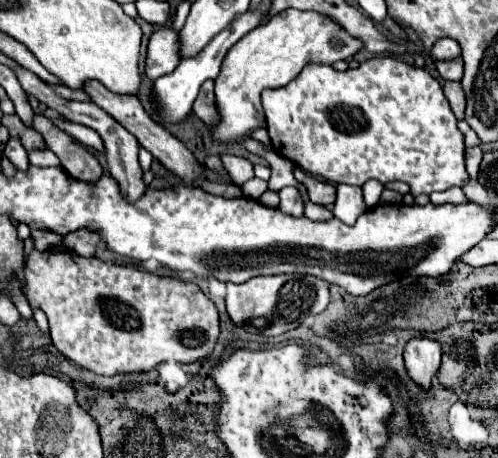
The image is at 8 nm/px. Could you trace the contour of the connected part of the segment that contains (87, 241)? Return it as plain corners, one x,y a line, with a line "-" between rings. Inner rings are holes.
90,229
72,231
64,237
64,247
82,255
82,257
92,257
96,253
98,243
100,243
100,233
90,231

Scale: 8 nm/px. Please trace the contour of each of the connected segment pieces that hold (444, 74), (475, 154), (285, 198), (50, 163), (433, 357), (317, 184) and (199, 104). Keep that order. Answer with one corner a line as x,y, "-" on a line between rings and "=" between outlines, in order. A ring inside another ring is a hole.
462,57
452,61
436,61
436,69
440,77
446,81
460,81
464,73
464,63
462,63
=
472,147
466,151
466,171
472,179
478,177
480,171
480,161
482,161
482,149
480,147
=
284,187
280,189
280,211
292,217
302,217
304,215
304,203
294,187
=
36,149
34,153
30,151
30,153
28,153
28,157
30,157
30,163
32,163
32,165
36,165
36,167
63,168
62,165
60,165
60,159
58,159
52,151
40,151
40,149
=
412,339
404,349
404,363
410,379
422,387
430,389
434,375
440,369
442,349
432,339
=
299,167
294,168
294,176
298,181
304,181
304,185
308,187
308,195
310,201
316,205
332,205
336,201
336,187
332,183
320,181
316,177
306,175
=
212,79
204,81
204,85
202,85
202,89
200,89
200,93
198,93
196,101
194,101
194,109
192,109
206,125
212,125
212,123
218,121
212,89
214,89
214,81

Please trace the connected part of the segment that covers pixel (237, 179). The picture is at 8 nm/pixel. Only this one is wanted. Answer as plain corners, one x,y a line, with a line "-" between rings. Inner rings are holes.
222,155
222,163
224,163
224,169
230,173
230,177
236,185
244,185
248,179
254,177
254,165
244,157

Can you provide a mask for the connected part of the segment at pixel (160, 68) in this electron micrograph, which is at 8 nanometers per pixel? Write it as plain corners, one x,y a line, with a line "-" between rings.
162,27
156,33
152,33
148,51
146,51
146,77
150,81
156,81
162,75
172,73
176,65
180,63
178,57
178,33
170,27

